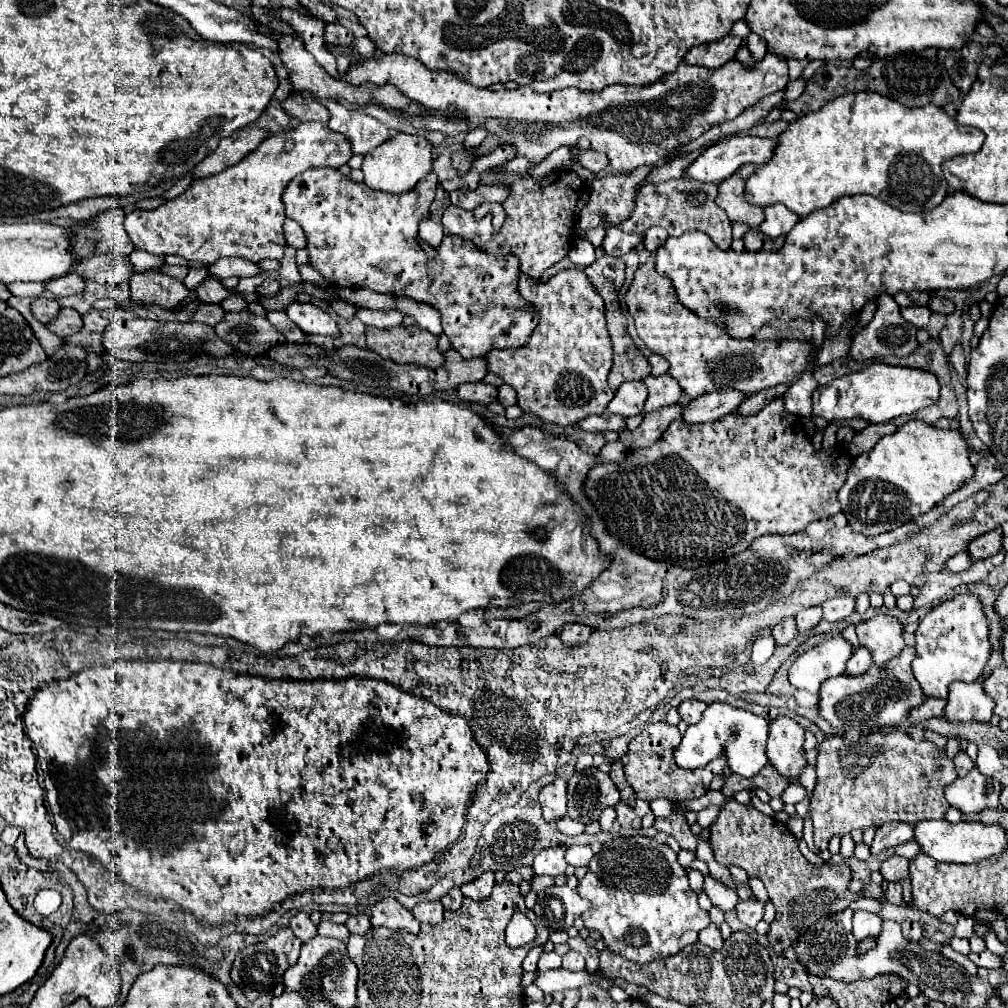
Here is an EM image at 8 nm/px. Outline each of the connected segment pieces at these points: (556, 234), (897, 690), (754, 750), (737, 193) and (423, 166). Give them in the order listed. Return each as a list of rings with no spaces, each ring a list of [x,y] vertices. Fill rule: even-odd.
[[[514,158],[500,166],[502,170],[506,170],[504,176],[492,176],[490,172],[484,172],[480,176],[480,184],[506,184],[512,188],[512,194],[502,204],[506,210],[502,234],[484,234],[484,222],[490,222],[490,218],[474,220],[472,212],[466,212],[452,204],[446,206],[442,214],[442,224],[448,234],[462,236],[464,240],[474,242],[480,250],[496,258],[504,258],[510,254],[516,256],[520,262],[520,270],[526,272],[532,280],[538,280],[546,268],[568,256],[574,240],[574,224],[578,222],[580,210],[588,202],[588,186],[570,170],[560,170],[546,178],[534,180],[526,176],[530,166],[532,164],[528,164],[524,158]]]
[[[906,646],[900,656],[892,658],[888,666],[870,666],[866,674],[860,676],[836,676],[824,682],[820,688],[820,716],[836,730],[860,730],[860,732],[878,732],[882,728],[892,728],[908,720],[910,710],[924,702],[924,692],[912,674],[914,648]]]
[[[714,702],[706,708],[704,718],[698,724],[688,726],[686,734],[682,736],[680,746],[676,748],[676,764],[682,768],[702,768],[708,762],[712,762],[716,756],[726,752],[730,770],[742,778],[756,776],[766,764],[766,736],[768,736],[768,722],[762,716],[756,716],[752,712],[728,706],[724,702]]]
[[[742,166],[728,180],[720,182],[716,204],[726,210],[730,222],[742,222],[750,228],[756,228],[764,220],[764,212],[762,208],[748,204],[744,198],[744,182],[752,172],[752,166]]]
[[[396,134],[394,138],[388,138],[384,144],[380,144],[376,150],[370,150],[364,154],[362,172],[364,172],[364,184],[372,190],[382,192],[408,192],[416,186],[420,178],[424,178],[432,170],[432,144],[420,136],[420,134]]]

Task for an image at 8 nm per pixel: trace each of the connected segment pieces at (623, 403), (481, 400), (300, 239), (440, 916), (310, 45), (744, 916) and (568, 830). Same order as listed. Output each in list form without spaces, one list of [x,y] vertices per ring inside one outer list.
[[[624,382],[614,398],[610,400],[608,404],[608,412],[612,414],[618,414],[622,418],[630,418],[630,416],[636,416],[642,412],[644,408],[644,402],[646,402],[646,386],[644,382]]]
[[[460,384],[456,388],[456,394],[462,402],[468,402],[468,404],[482,404],[482,406],[488,406],[490,402],[496,400],[498,396],[498,388],[494,386],[488,386],[488,384]]]
[[[288,218],[284,222],[284,238],[286,238],[286,244],[292,248],[304,248],[306,246],[306,236],[304,236],[300,224],[294,220],[288,220]]]
[[[436,900],[436,902],[422,902],[422,904],[412,908],[412,914],[420,922],[428,922],[428,924],[444,922],[444,906],[442,906],[440,900]]]
[[[280,8],[274,10],[274,16],[278,16],[282,22],[290,24],[296,34],[302,38],[304,48],[316,58],[316,62],[332,76],[332,78],[340,78],[340,74],[336,72],[336,56],[326,48],[326,40],[324,40],[324,28],[326,22],[322,18],[316,16],[302,16],[296,10],[290,8]]]
[[[758,898],[740,900],[740,902],[736,904],[736,914],[738,914],[738,918],[740,918],[746,926],[754,928],[754,926],[762,920],[762,916],[764,916],[764,904],[762,904]]]
[[[564,816],[564,818],[560,818],[558,822],[556,822],[556,826],[558,826],[558,830],[562,832],[562,834],[570,834],[570,836],[576,836],[576,834],[582,834],[584,832],[584,824],[580,824],[580,822],[576,822],[576,820],[572,820],[572,818],[568,818],[568,816]]]

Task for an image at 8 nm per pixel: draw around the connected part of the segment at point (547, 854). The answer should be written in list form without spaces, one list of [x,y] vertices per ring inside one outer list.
[[[556,846],[556,848],[546,848],[534,858],[534,874],[548,874],[548,876],[558,876],[564,874],[566,870],[566,846]]]

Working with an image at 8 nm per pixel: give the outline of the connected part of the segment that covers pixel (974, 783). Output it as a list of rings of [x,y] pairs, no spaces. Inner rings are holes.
[[[972,768],[966,776],[956,778],[952,784],[944,788],[946,800],[960,808],[964,814],[976,814],[984,808],[998,806],[1000,784],[996,780],[988,782],[986,776],[980,774],[978,768]]]

